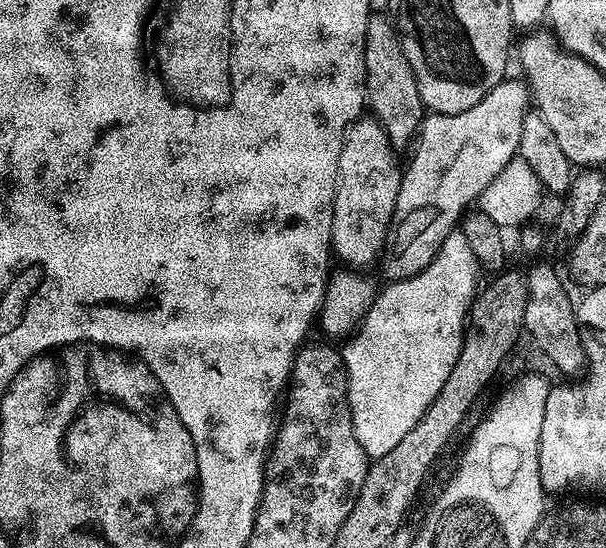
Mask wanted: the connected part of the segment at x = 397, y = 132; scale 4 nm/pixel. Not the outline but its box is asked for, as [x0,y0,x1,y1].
[364,16,427,148]

